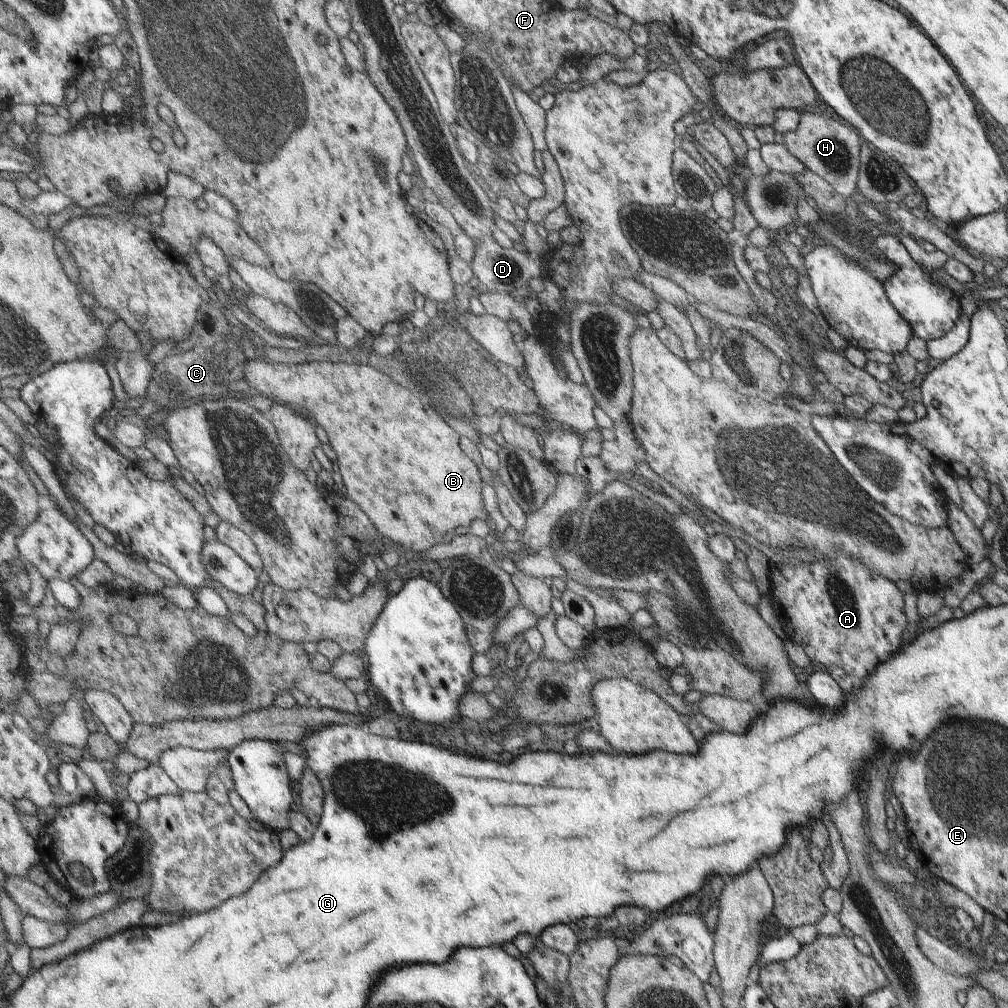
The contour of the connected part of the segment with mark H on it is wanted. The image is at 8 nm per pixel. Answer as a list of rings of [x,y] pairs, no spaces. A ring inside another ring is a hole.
[[[802,112],[798,128],[786,132],[784,146],[788,152],[804,164],[804,167],[823,178],[836,192],[845,198],[856,197],[858,184],[857,171],[860,170],[860,134],[848,124],[841,124],[829,112],[819,115],[813,112]]]

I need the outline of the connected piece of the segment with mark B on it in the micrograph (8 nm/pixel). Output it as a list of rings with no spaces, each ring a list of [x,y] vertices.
[[[268,360],[264,362],[249,362],[246,368],[243,368],[244,374],[248,374],[248,380],[252,383],[252,388],[255,393],[263,394],[266,397],[277,399],[286,404],[298,404],[315,416],[315,421],[319,423],[330,440],[330,444],[336,448],[337,460],[339,468],[343,475],[345,486],[347,487],[347,495],[352,502],[358,504],[358,508],[367,514],[374,524],[376,530],[380,532],[384,538],[396,542],[402,548],[408,550],[425,551],[430,550],[436,544],[442,544],[444,536],[450,534],[456,528],[469,528],[470,524],[478,518],[478,520],[486,519],[489,516],[486,512],[486,504],[484,503],[484,494],[482,494],[482,480],[478,474],[476,464],[464,454],[460,448],[460,435],[452,427],[450,427],[441,415],[436,414],[436,411],[431,406],[427,406],[424,400],[419,395],[416,395],[408,387],[401,385],[398,381],[392,380],[390,376],[382,370],[372,368],[371,366],[360,366],[358,364],[350,363],[332,363],[326,361],[314,361],[313,363],[272,363]]]

